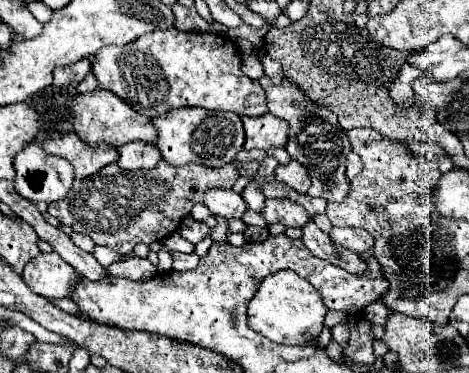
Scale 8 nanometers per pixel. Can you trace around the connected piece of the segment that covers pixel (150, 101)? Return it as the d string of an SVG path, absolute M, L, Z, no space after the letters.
M154 30L124 46L104 46L92 60L92 72L100 88L112 90L138 114L156 118L172 108L198 106L206 110L230 110L240 116L268 112L266 94L258 80L244 76L236 44L220 34Z

